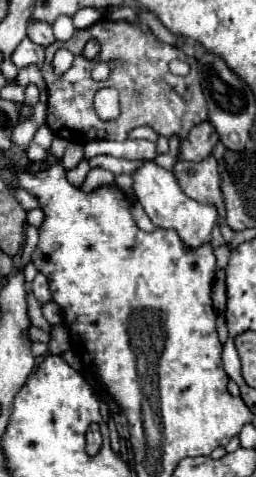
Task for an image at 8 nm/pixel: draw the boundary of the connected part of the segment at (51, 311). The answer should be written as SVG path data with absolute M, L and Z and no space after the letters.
M53 301L47 303L47 305L43 305L41 311L43 311L43 317L45 317L51 325L57 325L57 323L63 321L63 317L61 317L61 313L59 313L59 309L57 309L57 305L55 305Z

